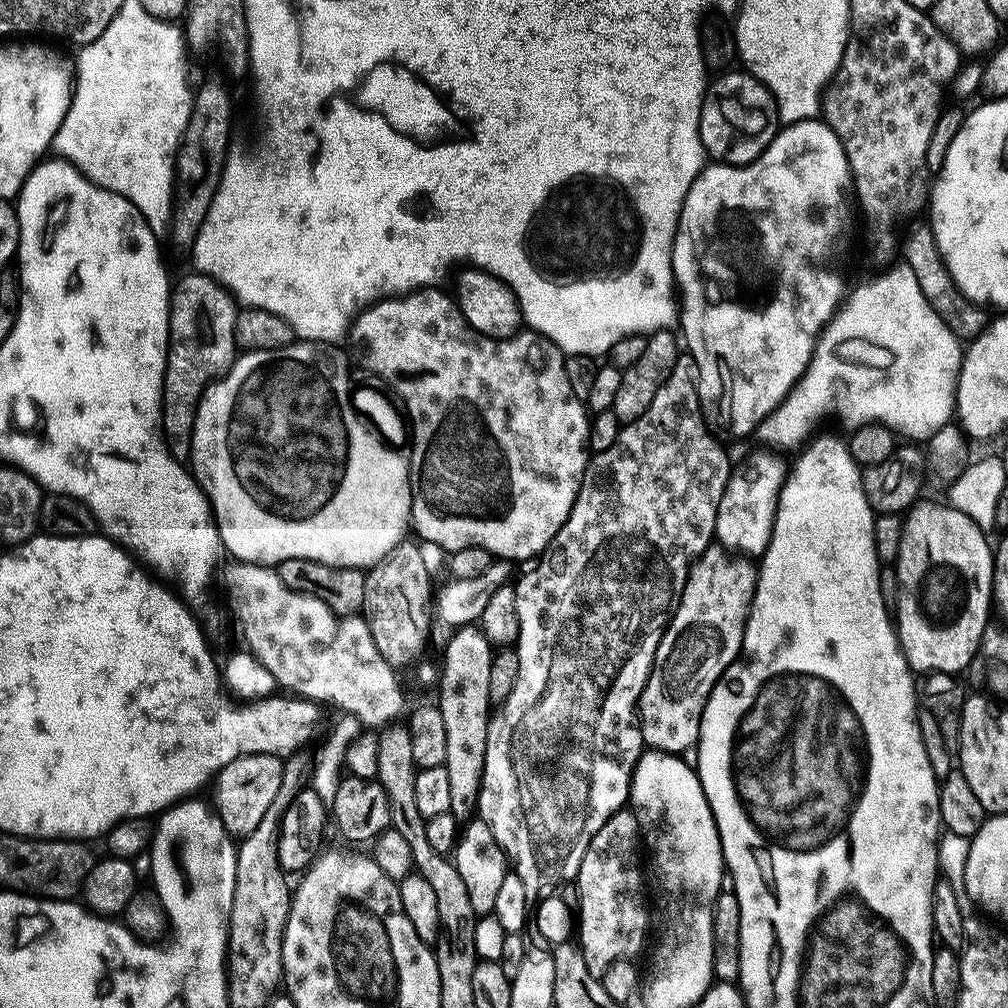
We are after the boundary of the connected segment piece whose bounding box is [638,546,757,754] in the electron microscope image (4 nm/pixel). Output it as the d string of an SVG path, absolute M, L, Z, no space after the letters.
M709 546L688 570L688 581L680 602L676 605L664 636L658 642L652 669L646 686L640 695L638 719L640 733L644 735L645 745L658 752L684 754L700 739L700 716L708 701L708 695L720 675L730 667L740 654L744 641L744 623L748 621L748 609L752 594L756 590L757 569L748 558L732 559L723 547Z

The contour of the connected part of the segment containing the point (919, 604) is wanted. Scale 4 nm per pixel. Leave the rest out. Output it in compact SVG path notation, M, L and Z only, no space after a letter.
M944 502L924 503L917 503L911 509L905 521L902 546L894 561L898 589L894 601L894 624L898 629L900 647L904 649L904 656L908 659L908 666L913 673L960 674L980 652L980 639L990 621L988 607L990 610L994 604L992 597L994 548L991 543L988 545L986 532L966 514L960 513Z

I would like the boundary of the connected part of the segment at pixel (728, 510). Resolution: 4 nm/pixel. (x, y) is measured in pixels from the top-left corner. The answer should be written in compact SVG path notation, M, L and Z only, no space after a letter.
M760 456L748 464L748 469L740 468L728 477L722 498L716 504L715 539L729 553L743 554L748 558L764 555L768 538L772 533L772 522L776 517L776 502L780 488L784 484L786 464L776 456Z

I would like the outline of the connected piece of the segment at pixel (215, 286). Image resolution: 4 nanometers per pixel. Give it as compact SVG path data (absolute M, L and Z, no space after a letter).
M205 274L175 281L168 305L168 361L164 371L164 398L160 402L160 431L164 447L175 460L191 461L192 431L200 397L213 380L236 361L237 301L218 280Z

